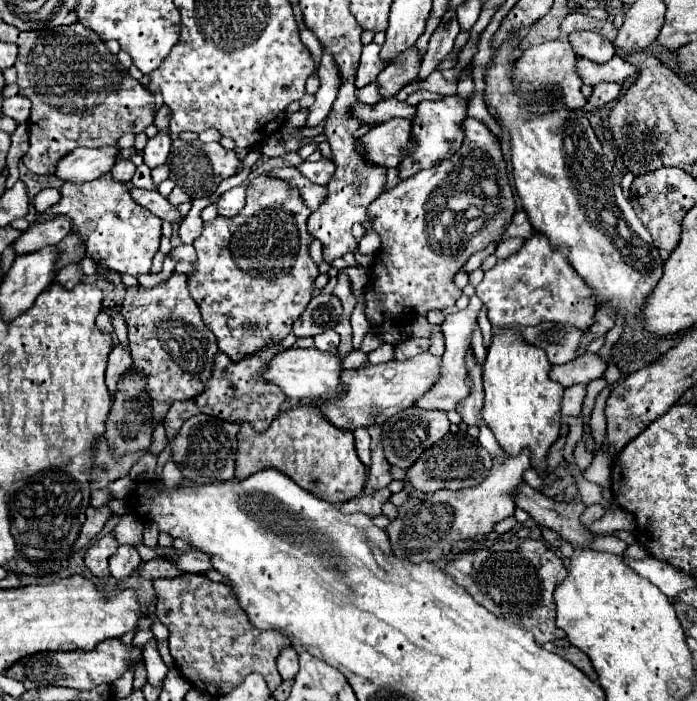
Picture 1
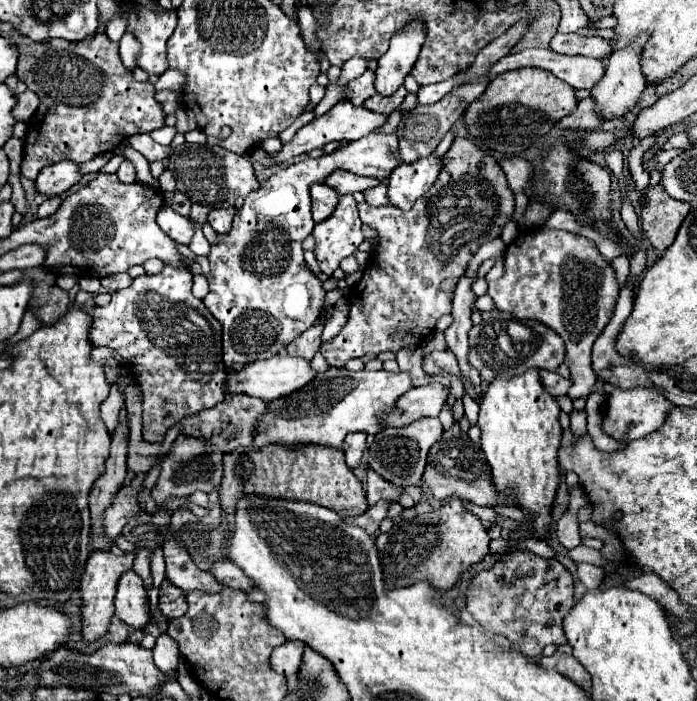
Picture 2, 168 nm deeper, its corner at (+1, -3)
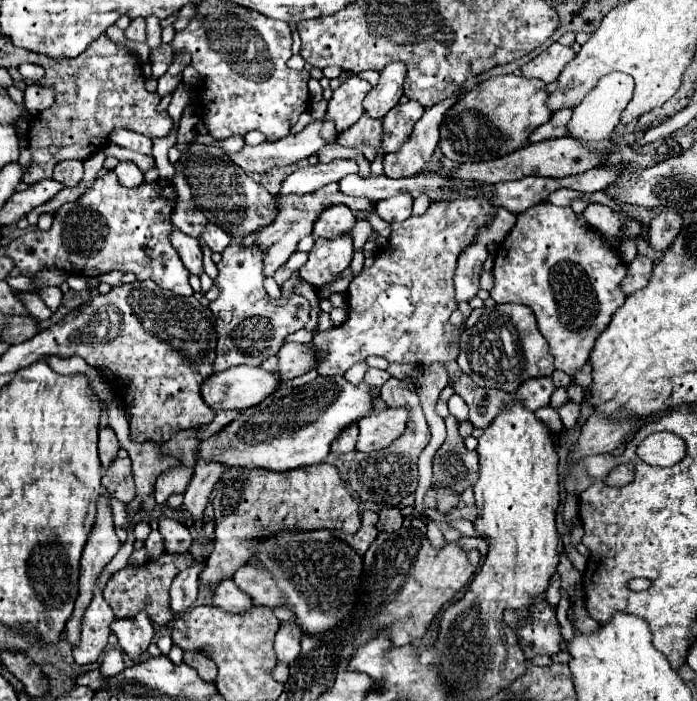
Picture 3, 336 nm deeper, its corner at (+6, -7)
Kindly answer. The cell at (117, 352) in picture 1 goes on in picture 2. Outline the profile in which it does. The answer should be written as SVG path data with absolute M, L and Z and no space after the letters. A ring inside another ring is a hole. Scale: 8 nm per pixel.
M113 385L109 397L101 405L101 419L105 421L109 433L113 433L117 429L117 423L119 423L117 417L119 417L121 407L123 407L123 393L119 391L119 385Z

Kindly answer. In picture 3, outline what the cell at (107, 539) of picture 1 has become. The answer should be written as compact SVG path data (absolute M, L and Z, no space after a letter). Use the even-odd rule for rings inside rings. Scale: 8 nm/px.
M96 583L94 597L82 617L80 643L72 647L72 655L76 663L86 665L86 663L94 663L100 657L100 653L108 643L110 621L114 621L114 613L102 595L102 589Z

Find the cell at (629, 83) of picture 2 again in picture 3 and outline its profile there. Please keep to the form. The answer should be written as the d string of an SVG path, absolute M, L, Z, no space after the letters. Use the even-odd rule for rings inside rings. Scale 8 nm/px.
M626 73L604 75L596 83L596 87L586 93L582 103L574 107L574 115L570 119L570 129L568 129L570 135L576 137L576 139L586 141L592 149L598 149L598 151L608 149L608 143L602 143L602 141L612 139L612 131L620 123L620 115L632 99L632 91L634 91L634 79L630 75L626 75Z

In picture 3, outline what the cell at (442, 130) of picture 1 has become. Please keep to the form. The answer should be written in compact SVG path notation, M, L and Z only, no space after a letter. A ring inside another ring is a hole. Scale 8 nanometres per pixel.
M400 193L394 197L388 197L384 201L376 203L376 213L392 223L392 221L406 221L412 215L412 195L410 193Z

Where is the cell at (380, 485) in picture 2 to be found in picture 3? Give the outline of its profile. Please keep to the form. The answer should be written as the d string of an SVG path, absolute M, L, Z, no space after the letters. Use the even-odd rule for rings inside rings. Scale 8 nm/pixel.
M384 507L378 515L378 531L398 531L402 527L402 511L398 507Z

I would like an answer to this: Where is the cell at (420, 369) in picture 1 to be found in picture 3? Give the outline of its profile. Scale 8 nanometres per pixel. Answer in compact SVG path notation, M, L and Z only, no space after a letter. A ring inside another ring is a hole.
M316 377L312 383L306 383L302 387L292 387L290 383L282 383L278 391L274 391L266 401L258 403L256 407L250 407L240 413L236 421L226 425L222 431L212 435L210 439L202 441L198 445L198 455L204 459L220 461L224 465L246 465L246 467L264 467L272 471L290 471L304 465L322 463L328 453L332 441L352 423L358 419L370 415L374 411L374 395L372 387L362 381L360 385L352 385L344 377Z

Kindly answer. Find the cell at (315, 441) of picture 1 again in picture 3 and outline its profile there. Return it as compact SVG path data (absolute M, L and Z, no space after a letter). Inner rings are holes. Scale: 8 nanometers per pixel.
M330 463L298 467L290 471L228 467L214 497L214 551L200 573L200 583L218 583L250 559L246 539L274 535L282 529L342 529L356 533L360 527L358 501L350 495L340 473Z

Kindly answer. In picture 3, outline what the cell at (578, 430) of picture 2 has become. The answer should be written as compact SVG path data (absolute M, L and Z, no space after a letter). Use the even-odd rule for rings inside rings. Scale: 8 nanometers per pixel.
M568 401L564 407L558 409L558 413L560 413L560 419L562 419L564 425L576 425L578 415L580 415L580 405Z

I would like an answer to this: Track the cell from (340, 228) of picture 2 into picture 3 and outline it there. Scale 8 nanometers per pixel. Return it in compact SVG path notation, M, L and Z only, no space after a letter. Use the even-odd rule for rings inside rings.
M340 235L334 239L318 237L306 265L302 265L300 275L314 287L330 283L340 271L344 271L354 255L352 235Z

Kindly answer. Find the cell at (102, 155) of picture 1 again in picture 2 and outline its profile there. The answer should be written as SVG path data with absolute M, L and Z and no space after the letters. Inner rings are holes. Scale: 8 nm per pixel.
M61 161L59 165L49 165L47 169L41 169L35 181L35 189L37 193L55 197L69 191L79 181L81 181L79 165L73 161Z

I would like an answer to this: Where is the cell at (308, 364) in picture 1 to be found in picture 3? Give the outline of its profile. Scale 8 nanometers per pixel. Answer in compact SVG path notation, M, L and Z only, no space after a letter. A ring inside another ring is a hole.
M238 365L222 373L214 373L202 389L204 401L214 409L248 409L262 403L280 387L278 373L262 367Z

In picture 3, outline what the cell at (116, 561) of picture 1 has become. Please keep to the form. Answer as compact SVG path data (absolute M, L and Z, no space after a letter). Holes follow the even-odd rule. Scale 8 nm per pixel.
M136 613L134 617L126 619L114 619L110 627L118 635L122 651L132 659L138 659L138 655L148 649L154 635L152 621L148 619L146 613Z

